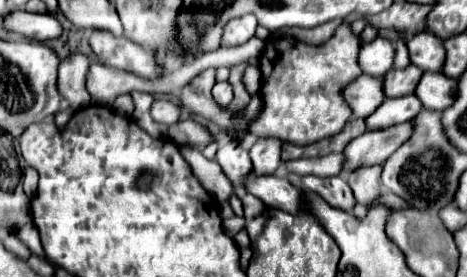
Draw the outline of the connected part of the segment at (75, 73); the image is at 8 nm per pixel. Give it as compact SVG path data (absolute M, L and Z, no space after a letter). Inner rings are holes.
M70 55L60 63L58 69L58 91L66 99L68 107L72 111L78 111L86 105L90 105L90 95L84 87L86 71L90 67L90 61L86 55Z

